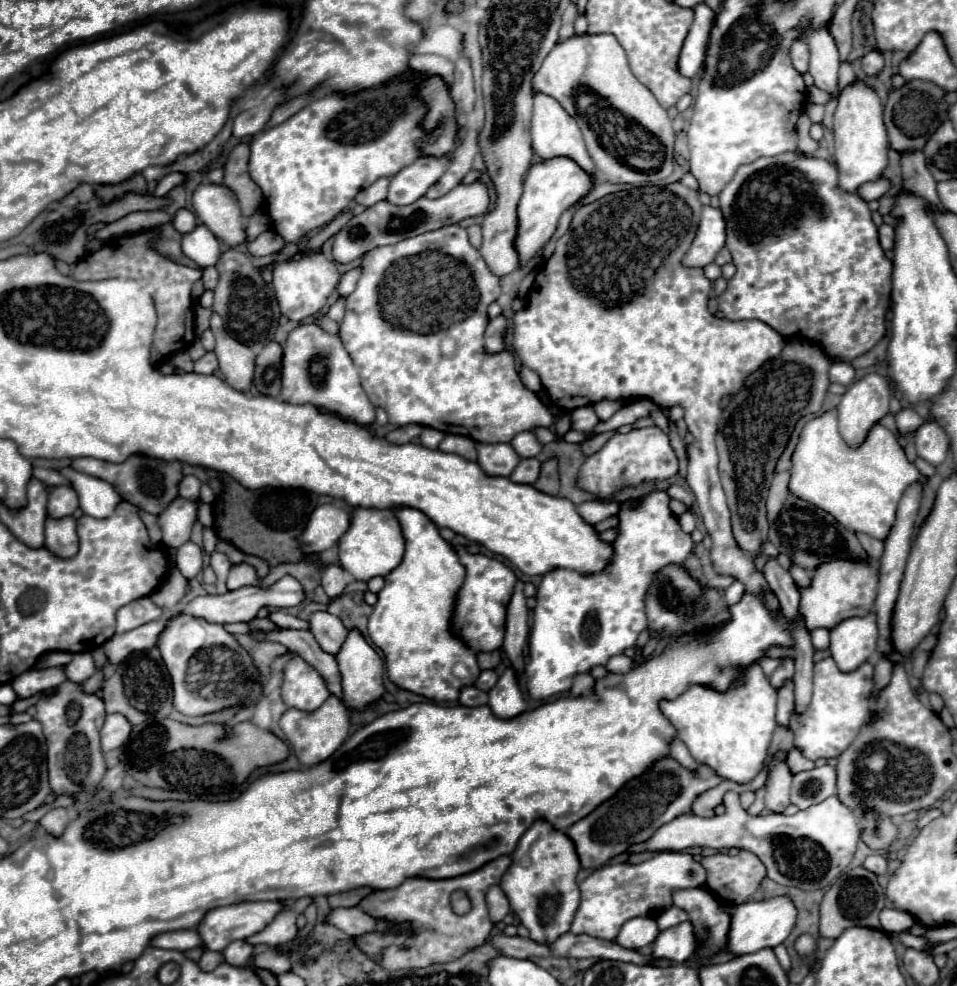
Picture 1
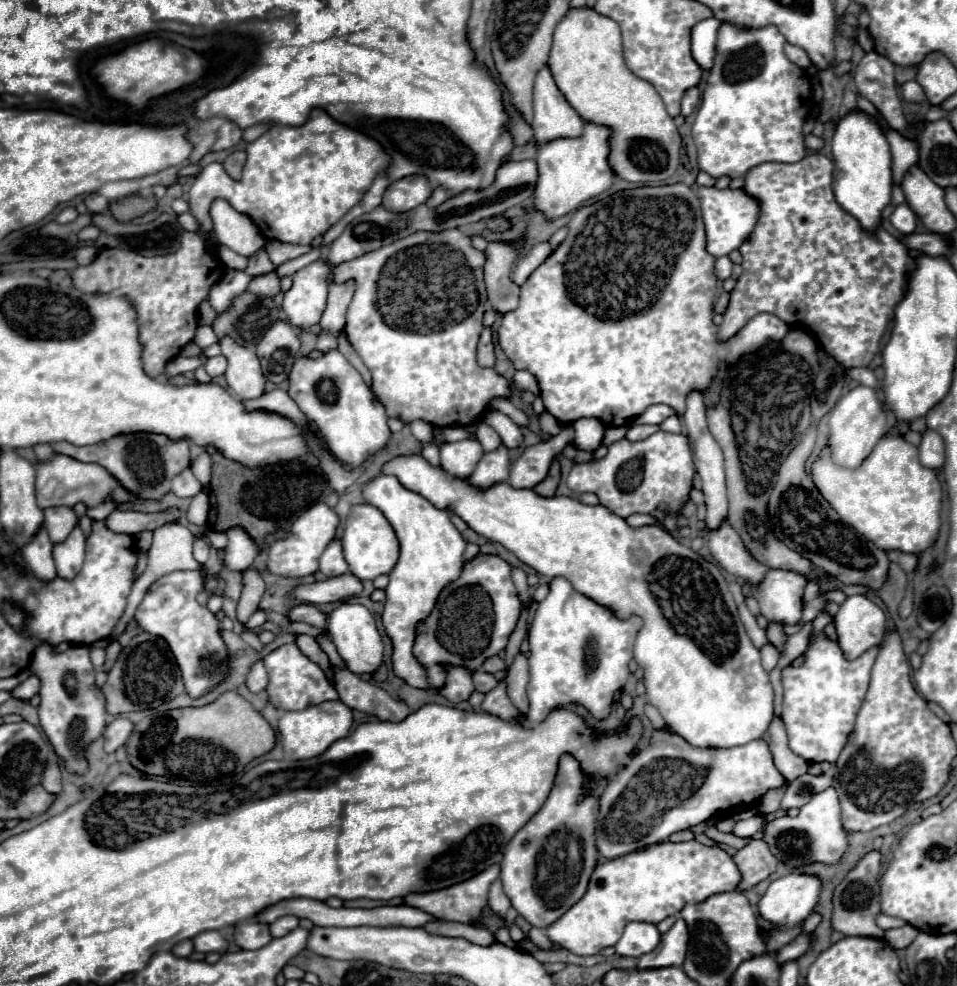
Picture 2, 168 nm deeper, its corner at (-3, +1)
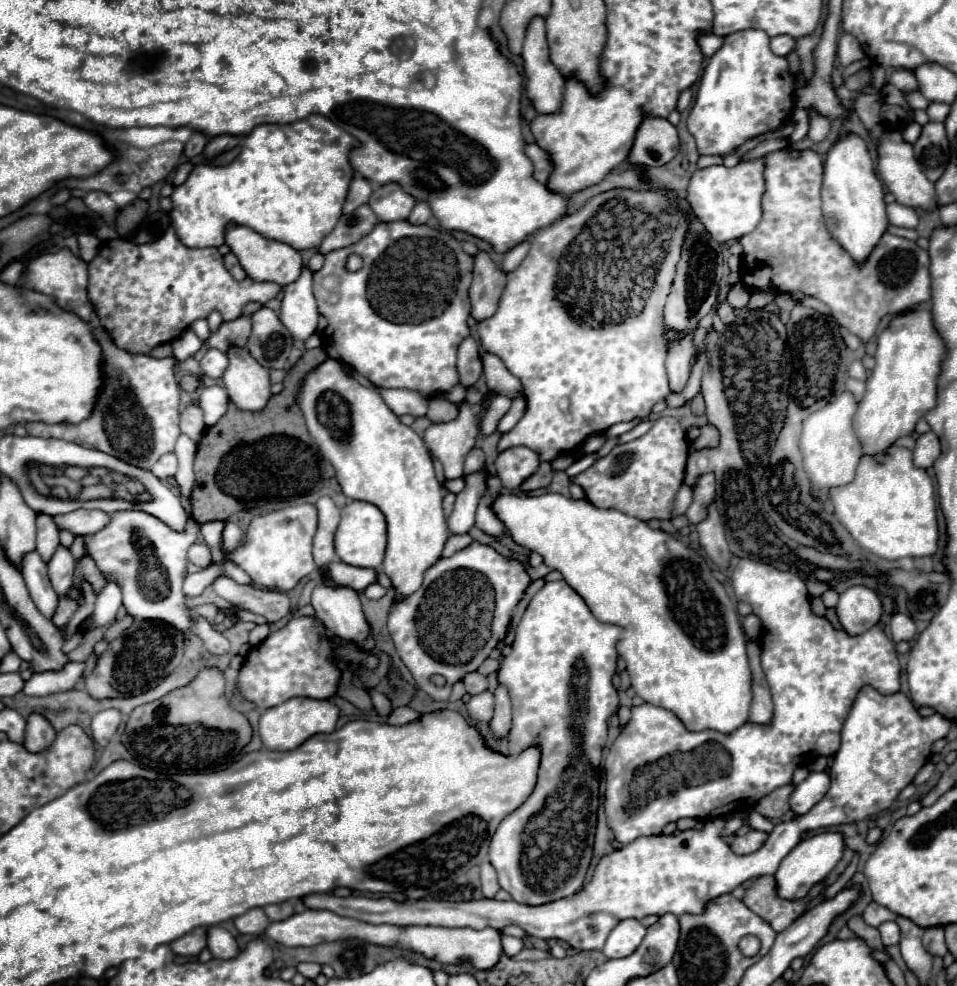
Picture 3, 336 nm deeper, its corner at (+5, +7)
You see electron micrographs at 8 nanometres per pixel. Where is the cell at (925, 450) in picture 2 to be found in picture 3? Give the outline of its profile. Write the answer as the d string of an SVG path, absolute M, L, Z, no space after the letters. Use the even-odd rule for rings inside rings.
M929 431L929 433L923 433L919 439L917 439L917 445L913 449L913 463L915 467L919 469L929 469L933 467L933 463L937 461L937 457L941 455L941 443L939 443L939 437Z

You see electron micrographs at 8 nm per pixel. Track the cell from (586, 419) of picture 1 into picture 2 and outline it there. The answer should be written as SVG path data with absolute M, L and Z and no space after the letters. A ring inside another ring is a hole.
M583 417L573 421L573 429L575 429L575 445L585 451L595 451L605 435L601 421L593 417Z

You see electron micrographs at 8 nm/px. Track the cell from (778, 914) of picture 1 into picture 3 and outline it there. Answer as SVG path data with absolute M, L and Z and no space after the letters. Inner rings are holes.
M825 831L825 833L803 839L781 861L781 865L775 873L777 893L785 899L801 899L817 881L825 879L827 873L839 863L839 859L843 857L843 849L845 849L845 841L843 841L843 833L839 833L839 831Z

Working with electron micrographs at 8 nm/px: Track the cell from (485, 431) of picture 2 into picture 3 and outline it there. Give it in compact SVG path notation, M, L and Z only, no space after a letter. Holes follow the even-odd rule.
M471 449L469 455L467 455L467 459L465 459L465 471L463 471L463 475L477 473L477 471L483 469L483 465L485 465L483 451L481 449Z

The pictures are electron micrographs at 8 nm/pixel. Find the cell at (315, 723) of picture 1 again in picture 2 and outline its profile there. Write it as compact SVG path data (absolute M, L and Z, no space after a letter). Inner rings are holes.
M325 701L303 711L285 711L279 719L279 739L289 759L309 759L325 753L333 741L347 737L353 725L353 711L341 701Z

